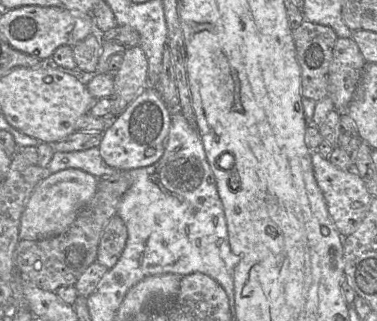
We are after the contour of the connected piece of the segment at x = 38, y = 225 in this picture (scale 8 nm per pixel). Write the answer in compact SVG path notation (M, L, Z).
M75 168L51 173L33 190L20 220L19 240L42 240L64 233L98 190L99 179Z

